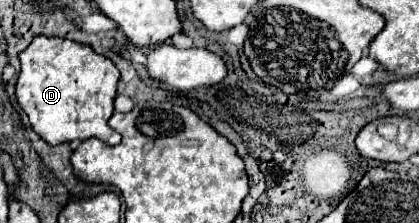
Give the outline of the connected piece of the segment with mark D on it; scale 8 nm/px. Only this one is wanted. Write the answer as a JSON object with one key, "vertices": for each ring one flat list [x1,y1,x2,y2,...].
{"vertices":[[37,36,25,52,19,54,21,60,21,74,17,80,17,100,21,108,27,112,33,130,47,140,49,144,63,144,71,140,87,140,99,138,109,146,121,142,121,136,107,124,113,114,113,100,117,96,117,82,119,70,107,56,97,54,91,46,73,42,67,38,47,38]]}

